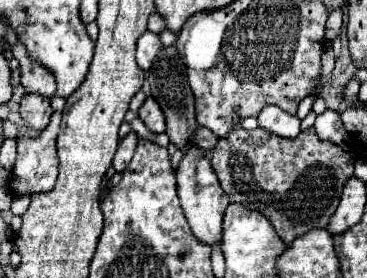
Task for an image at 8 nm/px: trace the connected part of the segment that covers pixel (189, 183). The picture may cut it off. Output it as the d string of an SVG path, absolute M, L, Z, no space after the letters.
M189 147L187 153L183 155L179 169L177 169L177 195L183 207L183 213L189 221L189 227L193 235L209 245L215 245L221 241L221 223L223 223L223 213L229 205L227 195L223 193L219 179L211 167L211 161L201 147Z

